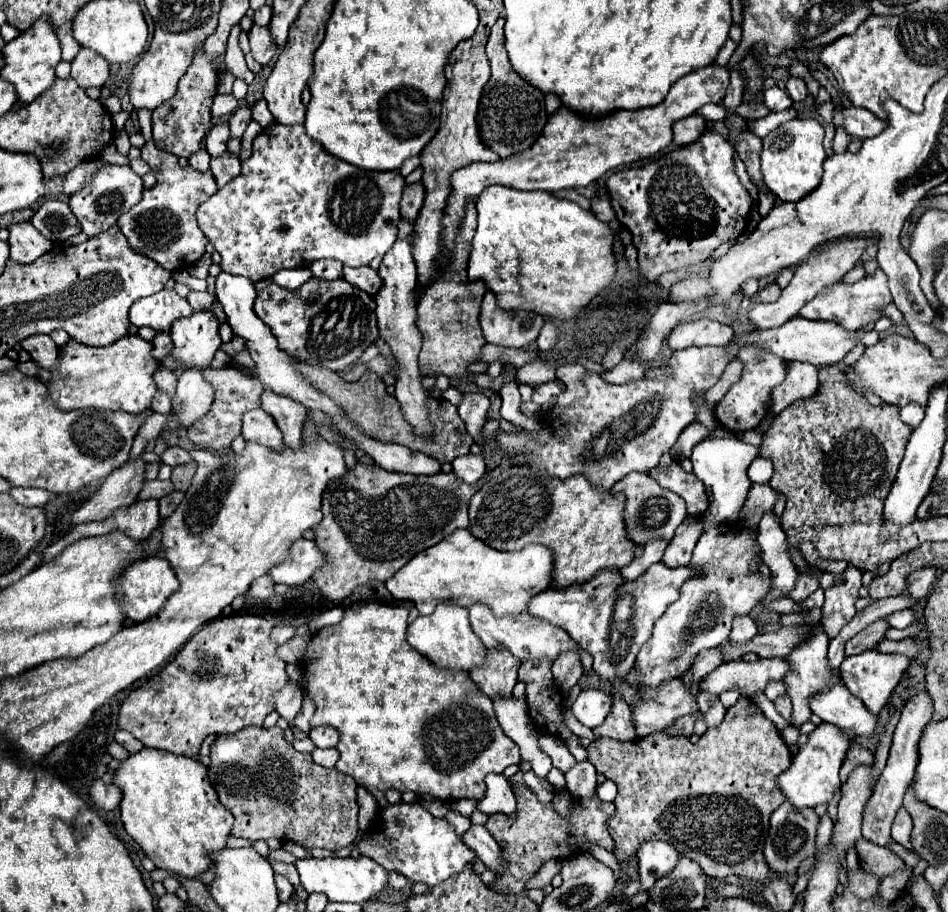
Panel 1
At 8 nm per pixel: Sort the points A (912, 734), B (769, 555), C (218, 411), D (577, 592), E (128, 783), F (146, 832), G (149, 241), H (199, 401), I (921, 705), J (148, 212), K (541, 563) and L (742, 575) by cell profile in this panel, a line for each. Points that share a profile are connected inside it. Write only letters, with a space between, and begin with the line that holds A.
A I
B
C
D
E F
G J
H
K
L

